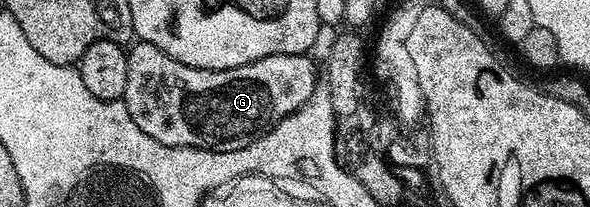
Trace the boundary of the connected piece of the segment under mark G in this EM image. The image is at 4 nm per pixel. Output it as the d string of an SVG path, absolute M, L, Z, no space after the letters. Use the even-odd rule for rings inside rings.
M134 41L127 53L127 88L123 99L127 112L151 140L168 146L190 146L196 150L247 148L247 144L262 138L279 120L307 104L319 84L318 67L305 54L272 54L235 68L200 70L167 56L167 52L150 42Z

